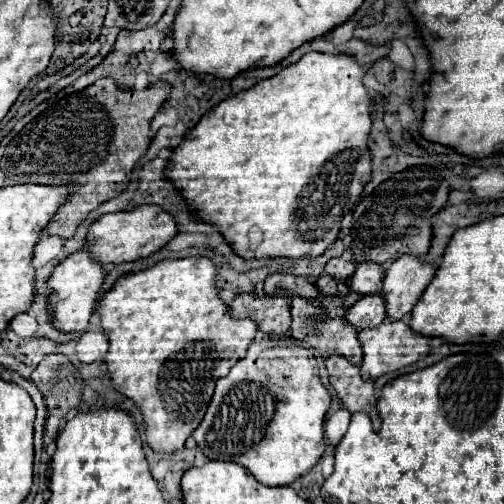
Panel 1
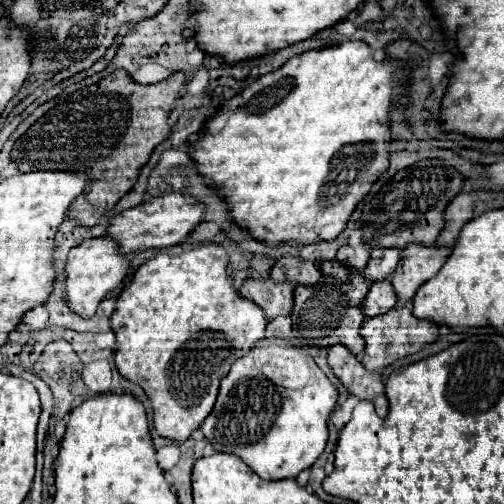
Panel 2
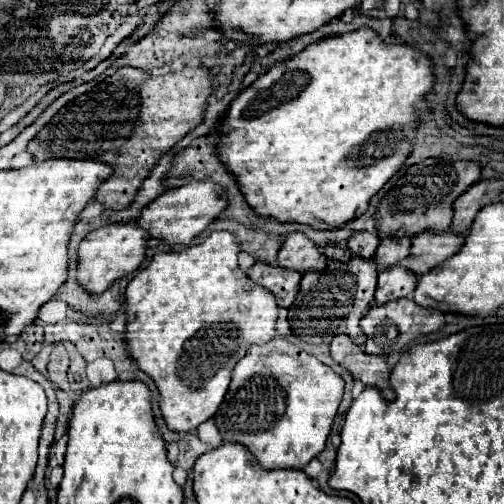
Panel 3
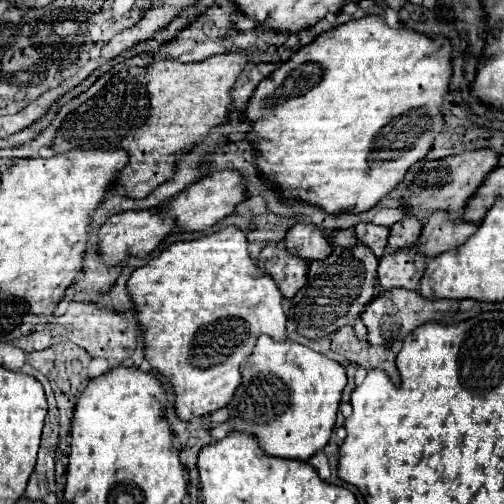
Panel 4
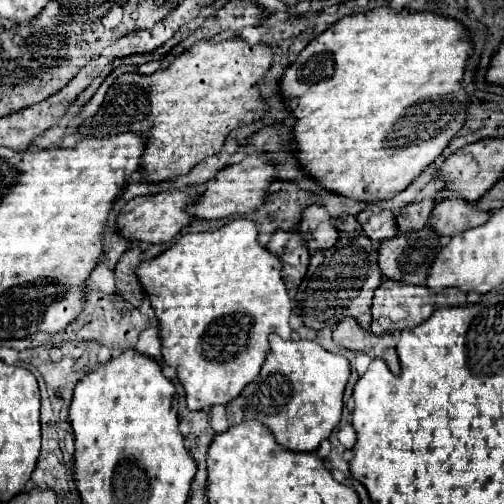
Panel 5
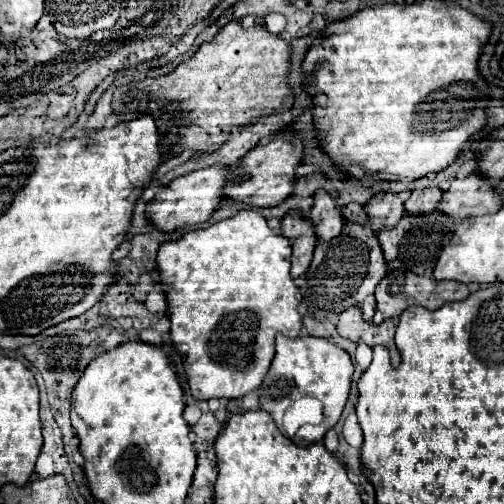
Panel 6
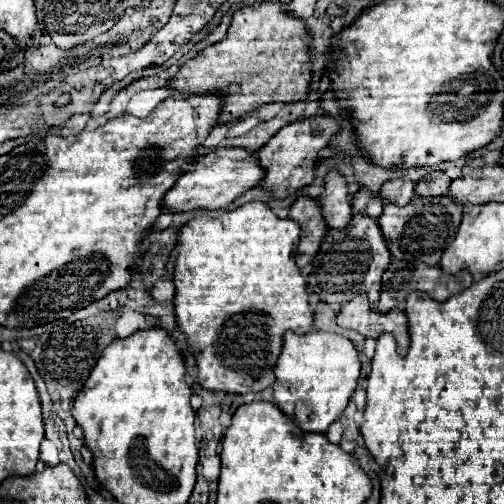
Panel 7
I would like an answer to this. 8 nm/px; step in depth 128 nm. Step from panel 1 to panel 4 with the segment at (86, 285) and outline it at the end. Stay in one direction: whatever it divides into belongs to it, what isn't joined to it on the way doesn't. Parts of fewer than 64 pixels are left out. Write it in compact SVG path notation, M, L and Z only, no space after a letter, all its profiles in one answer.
M142 210L142 212L120 212L110 216L98 230L98 254L104 264L118 266L128 256L144 258L148 256L174 228L174 220L164 218L158 210Z

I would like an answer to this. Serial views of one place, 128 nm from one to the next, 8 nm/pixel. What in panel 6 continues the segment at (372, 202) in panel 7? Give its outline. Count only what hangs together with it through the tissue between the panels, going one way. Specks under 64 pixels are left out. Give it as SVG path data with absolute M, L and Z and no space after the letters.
M348 204L342 208L342 218L346 222L360 222L360 224L370 224L370 218L364 212L364 206L360 204Z

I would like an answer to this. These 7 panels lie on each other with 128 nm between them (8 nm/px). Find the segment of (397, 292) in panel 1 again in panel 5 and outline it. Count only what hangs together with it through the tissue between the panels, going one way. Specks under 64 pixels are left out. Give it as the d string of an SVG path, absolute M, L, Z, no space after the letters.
M448 198L434 206L430 214L430 226L438 236L456 236L468 228L476 228L490 218L488 212L480 212L476 204L464 202L460 198Z

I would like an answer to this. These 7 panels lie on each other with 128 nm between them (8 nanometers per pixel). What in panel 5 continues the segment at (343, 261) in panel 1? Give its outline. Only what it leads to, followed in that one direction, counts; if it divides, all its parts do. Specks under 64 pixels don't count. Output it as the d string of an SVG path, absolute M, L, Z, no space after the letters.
M364 210L356 216L356 220L360 222L364 234L372 240L372 242L380 242L380 240L388 240L392 236L398 234L398 226L394 220L394 214L388 210L382 212L372 212L372 210Z

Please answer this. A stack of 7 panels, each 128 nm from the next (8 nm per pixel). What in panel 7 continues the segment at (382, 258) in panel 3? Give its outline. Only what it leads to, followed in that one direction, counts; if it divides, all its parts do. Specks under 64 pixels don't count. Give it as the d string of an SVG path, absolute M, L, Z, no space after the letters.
M432 172L424 180L420 180L414 188L416 196L444 196L448 192L450 180L444 172Z

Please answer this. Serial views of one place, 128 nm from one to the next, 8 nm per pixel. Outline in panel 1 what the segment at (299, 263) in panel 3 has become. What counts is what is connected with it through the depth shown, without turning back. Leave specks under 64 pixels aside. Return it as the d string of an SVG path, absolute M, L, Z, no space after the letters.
M276 272L266 278L264 282L264 294L266 296L300 296L300 298L316 298L318 290L314 284L310 284L304 276L294 276L294 274L284 274Z

